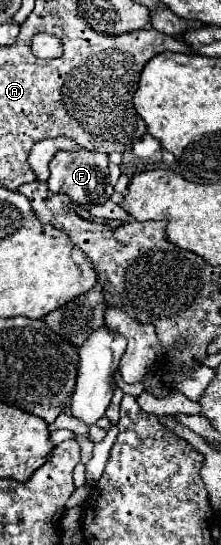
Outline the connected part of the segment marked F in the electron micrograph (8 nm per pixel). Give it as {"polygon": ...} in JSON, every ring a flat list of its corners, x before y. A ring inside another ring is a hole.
{"polygon":[[79,148,75,150,59,150,53,160,49,162,49,180,47,186,51,192,65,192,71,200,79,204,105,204,111,194,113,186,109,184,109,156,103,152,91,152]]}

